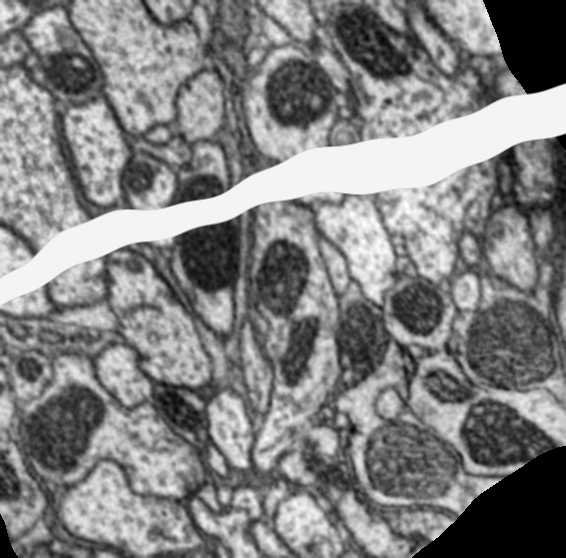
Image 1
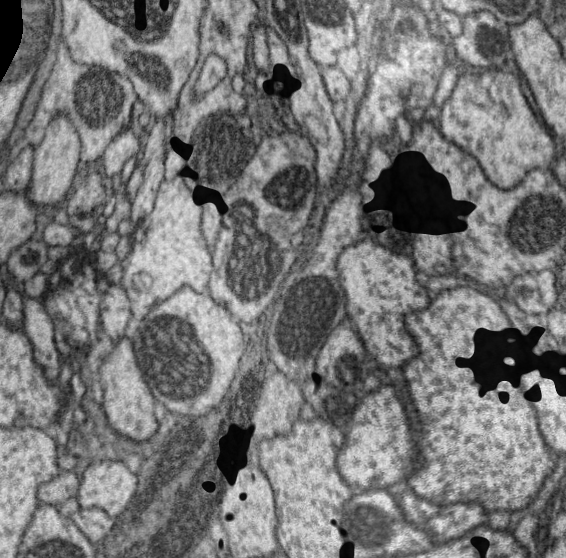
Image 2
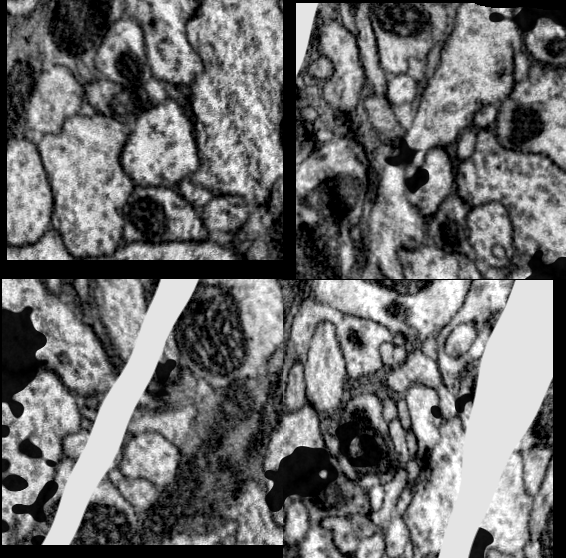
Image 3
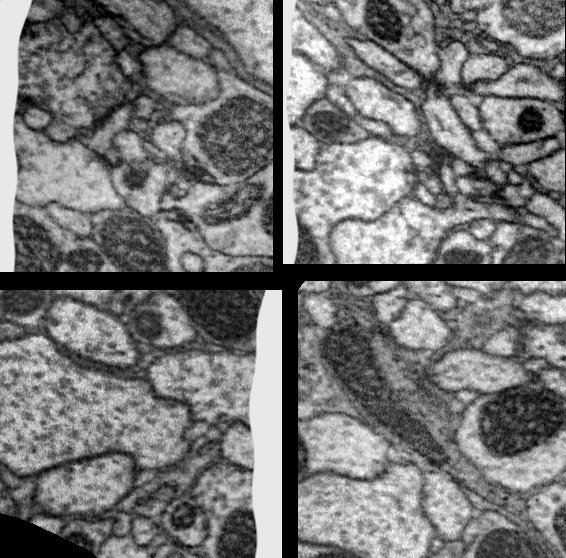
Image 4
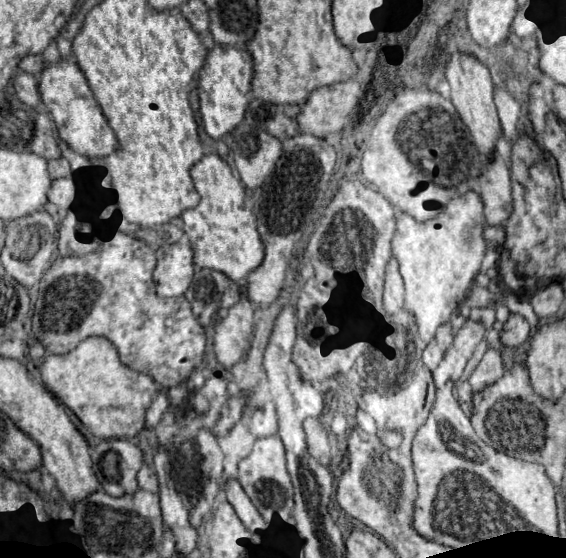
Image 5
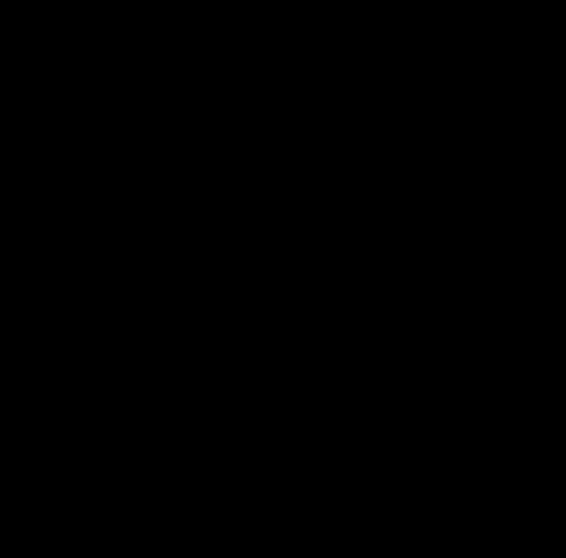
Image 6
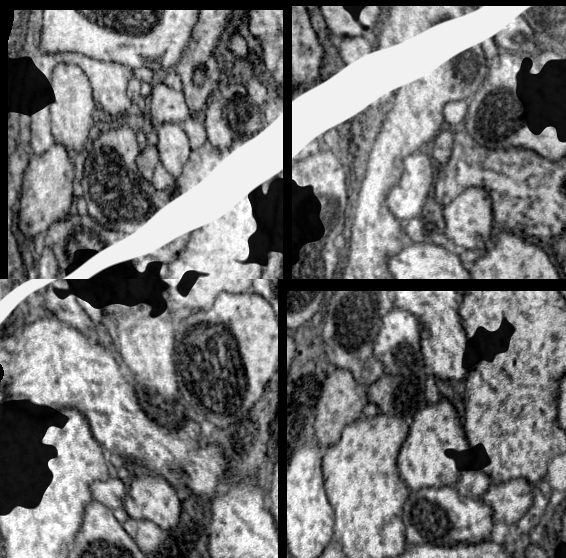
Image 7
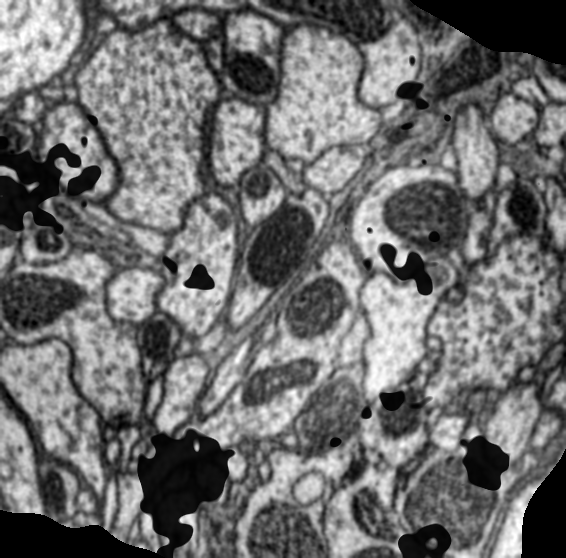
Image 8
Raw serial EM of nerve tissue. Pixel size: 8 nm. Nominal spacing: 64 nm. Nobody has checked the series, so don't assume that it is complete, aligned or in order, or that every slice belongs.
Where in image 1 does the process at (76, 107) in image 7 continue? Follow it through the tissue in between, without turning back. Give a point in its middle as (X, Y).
(507, 244)

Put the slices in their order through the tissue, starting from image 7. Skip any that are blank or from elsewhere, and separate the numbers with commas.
7, 3, 2, 5, 4, 8, 1

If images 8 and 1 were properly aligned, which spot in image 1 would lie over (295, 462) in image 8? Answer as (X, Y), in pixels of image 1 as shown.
(363, 395)

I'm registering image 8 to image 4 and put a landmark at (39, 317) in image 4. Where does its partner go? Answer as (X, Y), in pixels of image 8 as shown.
(235, 88)

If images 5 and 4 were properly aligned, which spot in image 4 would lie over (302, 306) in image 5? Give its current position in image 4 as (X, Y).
(363, 33)

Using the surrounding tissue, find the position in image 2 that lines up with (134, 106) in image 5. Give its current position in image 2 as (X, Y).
(488, 405)

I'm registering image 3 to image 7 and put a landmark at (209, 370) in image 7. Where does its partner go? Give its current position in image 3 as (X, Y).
(208, 327)

